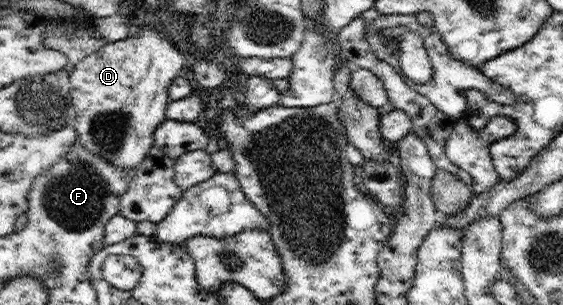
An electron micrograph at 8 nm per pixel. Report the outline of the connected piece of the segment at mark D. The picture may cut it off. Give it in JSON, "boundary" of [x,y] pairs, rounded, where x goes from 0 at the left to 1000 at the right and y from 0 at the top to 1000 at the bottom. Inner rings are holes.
{"boundary":[[[250,92],[245,115],[227,115],[213,134],[188,134],[167,174],[126,210],[124,325],[133,351],[135,390],[130,400],[137,436],[137,462],[160,502],[176,508],[211,554],[242,554],[259,521],[272,479],[272,443],[277,420],[297,384],[293,374],[300,334],[298,289],[307,259],[329,226],[327,184],[309,134],[288,98]]]}

